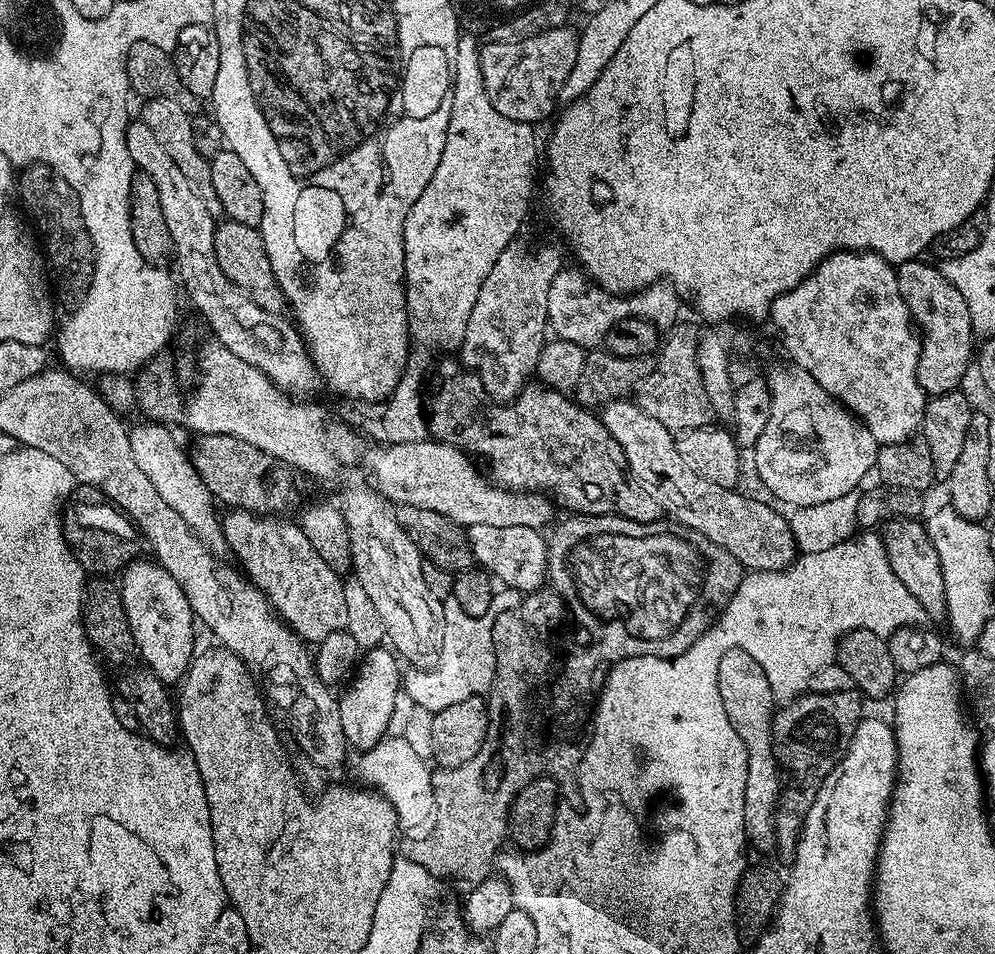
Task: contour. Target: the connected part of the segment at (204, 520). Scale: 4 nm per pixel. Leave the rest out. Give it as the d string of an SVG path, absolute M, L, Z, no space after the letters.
M160 422L144 423L148 424L133 427L128 434L130 450L134 450L134 462L138 462L142 474L146 474L150 482L154 482L154 490L158 490L158 494L166 498L169 506L174 506L174 510L182 514L186 526L193 528L197 536L211 547L213 553L220 554L220 551L225 551L222 520L219 515L216 517L217 505L214 503L212 493L202 482L200 475L196 473L196 468L192 465L189 455L185 449L184 452L180 449L175 434L168 429L171 427Z

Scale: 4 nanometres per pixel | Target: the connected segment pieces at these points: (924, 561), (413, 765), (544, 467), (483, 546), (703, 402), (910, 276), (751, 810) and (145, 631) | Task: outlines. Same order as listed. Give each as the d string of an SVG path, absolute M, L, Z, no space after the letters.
M891 519L883 525L882 539L890 566L894 570L894 574L898 574L898 582L902 582L902 586L906 586L906 590L910 590L910 594L914 594L914 598L918 598L925 617L933 616L934 619L943 621L946 616L944 571L940 565L940 555L936 553L936 547L933 546L932 540L928 536L927 527L919 519Z
M386 736L376 743L372 748L363 751L359 756L360 762L358 764L358 772L363 780L361 780L367 787L374 789L380 795L384 796L395 810L397 821L397 829L401 832L412 832L414 834L418 829L421 831L433 817L435 813L435 804L433 802L433 782L432 772L427 768L421 754L416 750L415 746L409 741L410 738L390 737Z
M459 359L441 360L444 361L435 365L426 388L426 415L431 439L463 448L473 457L481 456L492 467L490 474L497 485L513 492L547 494L559 507L561 504L569 508L569 513L582 516L616 515L640 523L654 523L661 519L662 509L656 497L628 471L622 446L614 442L603 419L592 413L595 411L539 382L525 384L511 402L497 402L490 398L490 392L483 388L475 372L467 371Z
M470 526L466 531L473 561L483 571L495 577L503 587L520 594L545 587L550 548L537 529L526 526Z
M681 322L671 329L656 356L656 369L650 374L650 378L641 382L634 393L635 403L639 404L642 410L646 410L650 418L658 418L658 422L662 422L662 426L669 428L673 434L687 432L689 428L707 428L714 420L713 410L704 396L704 391L701 385L696 383L700 380L700 371L696 362L697 339L697 330L692 329L687 322Z
M917 258L908 260L899 265L900 293L906 302L908 312L917 325L924 324L922 328L922 347L918 358L918 382L929 397L941 396L949 390L959 389L965 372L969 371L974 360L974 337L970 310L944 276L940 274L939 267L927 264L927 259Z
M737 648L728 650L722 656L718 674L719 697L722 698L723 709L726 710L730 726L747 750L746 799L743 802L745 839L760 850L771 851L776 843L776 806L784 789L782 768L772 741L772 721L776 713L773 688L762 666L750 654Z
M137 558L128 564L119 577L121 580L118 580L118 587L139 659L144 659L141 661L159 680L172 686L183 681L197 651L197 625L194 623L190 602L182 586L174 582L170 570L156 563L155 559L147 559Z

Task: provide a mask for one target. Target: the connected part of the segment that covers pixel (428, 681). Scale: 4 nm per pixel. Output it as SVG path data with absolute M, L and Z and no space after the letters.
M456 600L444 601L444 637L439 660L431 670L408 670L402 676L402 688L409 692L417 709L425 708L428 714L435 714L446 706L454 706L454 702L484 696L491 689L495 678L494 636L484 623L485 617L466 614Z

